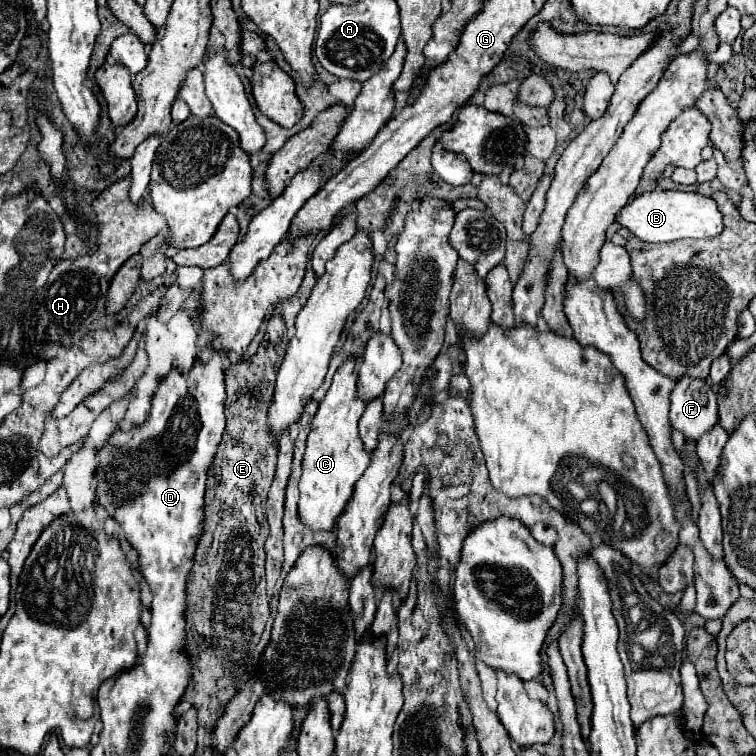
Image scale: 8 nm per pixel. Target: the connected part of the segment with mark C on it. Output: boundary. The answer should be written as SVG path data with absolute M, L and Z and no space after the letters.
M348 358L336 370L332 386L320 402L316 416L312 418L312 430L306 440L302 476L298 486L298 512L302 524L312 530L330 530L334 526L334 520L344 512L348 500L352 498L354 484L360 480L370 464L370 458L364 452L364 444L358 436L358 420L366 408L366 402L358 398L356 362L356 358Z

